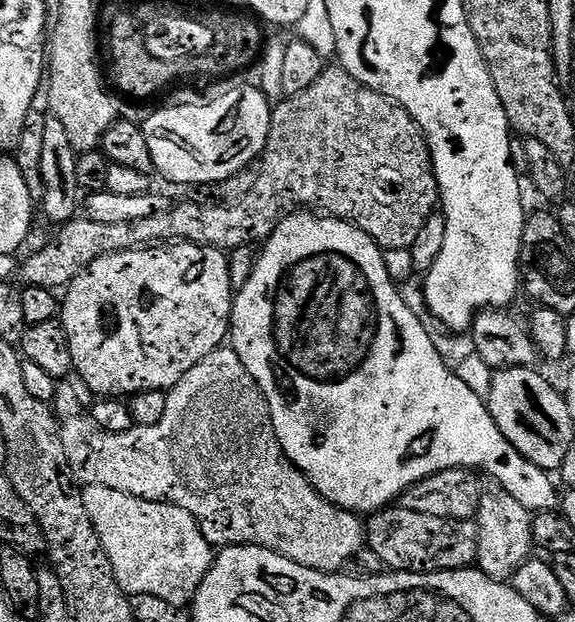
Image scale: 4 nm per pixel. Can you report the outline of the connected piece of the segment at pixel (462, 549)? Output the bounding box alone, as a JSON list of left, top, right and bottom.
[364,507,477,573]

